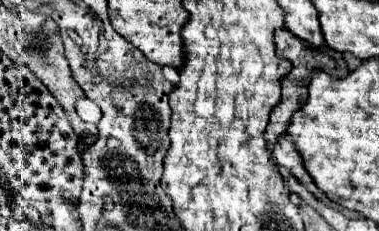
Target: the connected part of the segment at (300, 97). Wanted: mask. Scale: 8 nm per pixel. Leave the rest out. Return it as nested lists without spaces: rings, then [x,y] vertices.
[[[278,28],[274,32],[274,42],[276,42],[276,54],[280,58],[290,60],[292,62],[292,70],[290,70],[290,74],[286,74],[280,80],[282,100],[270,112],[270,122],[268,122],[268,128],[266,128],[266,138],[270,142],[274,142],[278,136],[282,136],[286,132],[286,126],[290,124],[292,114],[306,102],[306,98],[308,98],[308,82],[310,82],[310,76],[316,70],[324,70],[324,72],[332,74],[334,78],[346,78],[348,76],[348,66],[346,66],[346,60],[344,60],[344,56],[340,52],[334,52],[334,50],[322,52],[322,48],[314,48],[308,42],[302,42],[300,38],[294,38],[294,34],[290,34],[286,28]]]

